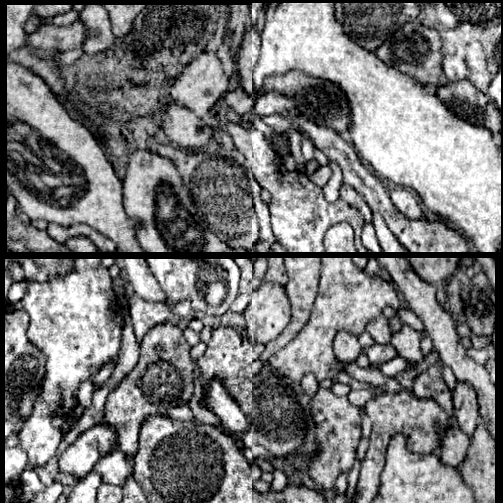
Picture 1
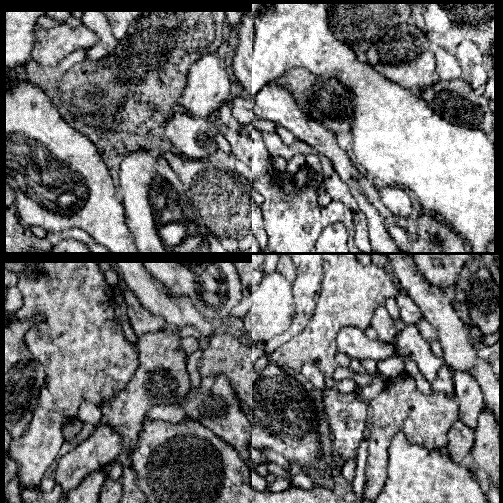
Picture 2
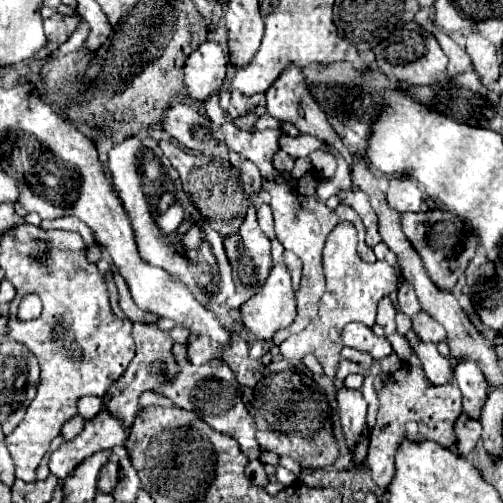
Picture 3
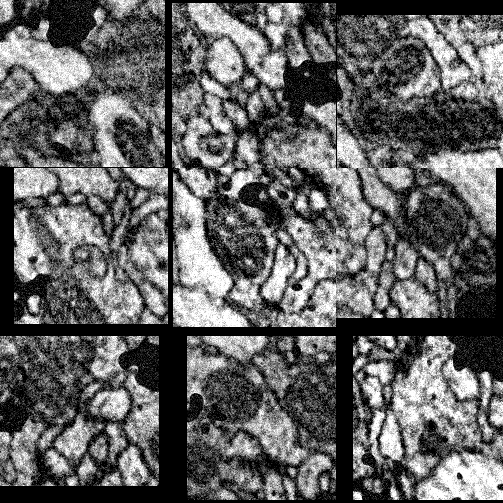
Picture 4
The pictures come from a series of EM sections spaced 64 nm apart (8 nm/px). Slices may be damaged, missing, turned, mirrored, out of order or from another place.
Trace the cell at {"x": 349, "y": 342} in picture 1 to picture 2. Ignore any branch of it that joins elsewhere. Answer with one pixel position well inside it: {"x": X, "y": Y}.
{"x": 351, "y": 341}

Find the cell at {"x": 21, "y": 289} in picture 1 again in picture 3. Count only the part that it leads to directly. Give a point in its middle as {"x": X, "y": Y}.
{"x": 7, "y": 292}

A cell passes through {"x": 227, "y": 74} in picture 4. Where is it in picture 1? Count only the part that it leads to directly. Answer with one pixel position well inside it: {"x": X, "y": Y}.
{"x": 204, "y": 83}

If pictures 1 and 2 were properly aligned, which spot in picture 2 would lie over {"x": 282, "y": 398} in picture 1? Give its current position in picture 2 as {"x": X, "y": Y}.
{"x": 286, "y": 395}

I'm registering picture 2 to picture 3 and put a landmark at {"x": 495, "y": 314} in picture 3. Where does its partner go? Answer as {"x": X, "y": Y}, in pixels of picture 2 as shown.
{"x": 490, "y": 317}

